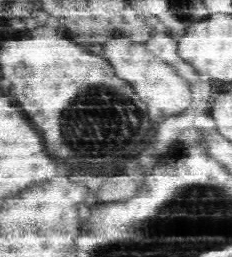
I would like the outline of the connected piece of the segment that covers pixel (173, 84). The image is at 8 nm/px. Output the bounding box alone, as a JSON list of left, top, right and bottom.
[103,37,192,123]

